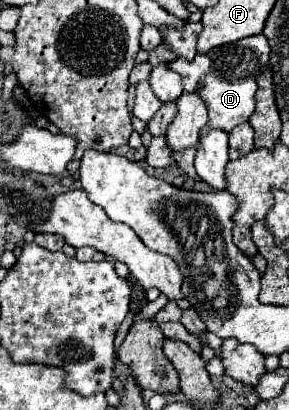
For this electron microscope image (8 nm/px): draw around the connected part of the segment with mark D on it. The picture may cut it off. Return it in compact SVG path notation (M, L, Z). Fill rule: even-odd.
M263 34L243 38L239 42L219 46L209 54L197 54L193 62L183 62L177 58L169 62L171 70L181 74L183 78L183 92L193 92L203 98L209 110L209 122L205 128L221 128L231 132L241 122L247 122L255 110L255 90L257 90L257 76L267 68L269 62L269 44Z

